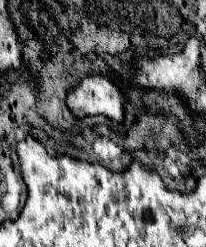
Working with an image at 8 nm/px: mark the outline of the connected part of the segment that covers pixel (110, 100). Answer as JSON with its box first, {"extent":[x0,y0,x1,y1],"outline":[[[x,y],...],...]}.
{"extent":[67,74,123,122],"outline":[[[87,74],[67,92],[69,110],[77,116],[107,116],[109,120],[123,122],[123,98],[119,86],[107,74]]]}

